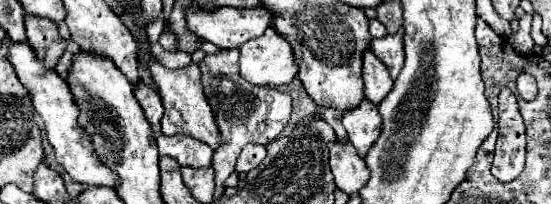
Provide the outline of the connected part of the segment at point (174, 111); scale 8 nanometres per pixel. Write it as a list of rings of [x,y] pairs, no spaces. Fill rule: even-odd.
[[[147,36],[143,38],[143,42],[147,42],[147,48],[139,48],[137,56],[139,56],[139,64],[145,66],[155,82],[155,86],[159,88],[159,96],[161,102],[165,106],[165,114],[161,120],[161,130],[163,134],[187,134],[193,136],[197,140],[207,142],[211,148],[219,146],[219,130],[215,128],[215,118],[211,112],[211,106],[207,104],[207,98],[203,94],[203,86],[199,82],[199,66],[195,62],[191,62],[187,68],[179,68],[179,70],[171,70],[167,66],[163,66],[153,54],[151,54],[151,44],[147,40]]]

